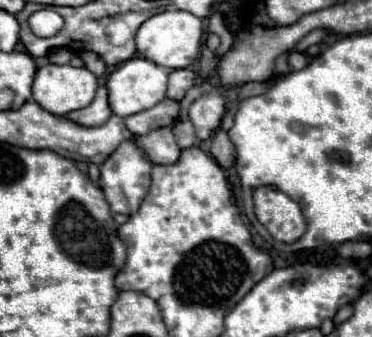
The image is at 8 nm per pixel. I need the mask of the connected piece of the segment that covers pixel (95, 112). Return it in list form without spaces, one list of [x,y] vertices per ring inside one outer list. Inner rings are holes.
[[[106,85],[98,87],[96,97],[88,107],[72,111],[66,117],[80,123],[80,125],[86,125],[86,127],[104,125],[104,121],[108,121],[108,117],[112,117],[112,109],[108,105],[108,89],[106,89]]]

